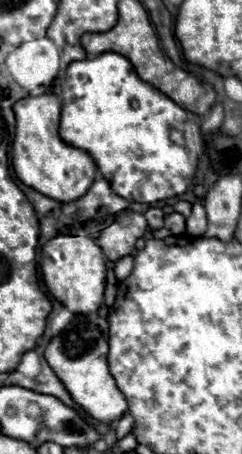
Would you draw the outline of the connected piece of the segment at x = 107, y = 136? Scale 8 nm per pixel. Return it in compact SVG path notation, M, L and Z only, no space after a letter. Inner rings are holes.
M102 53L94 59L72 61L66 69L64 85L59 95L61 101L60 137L72 147L84 149L96 161L100 173L110 181L114 193L128 201L156 203L182 195L194 179L198 157L202 153L200 117L178 107L170 97L152 85L144 83L132 63L118 53ZM170 129L184 133L184 145L170 141Z

